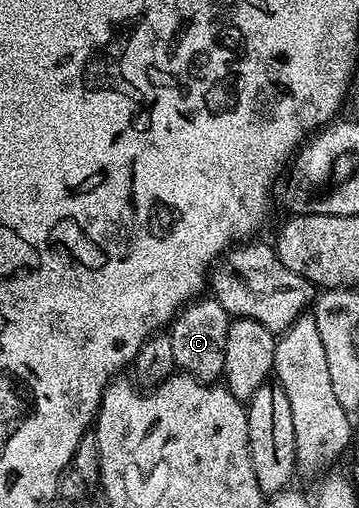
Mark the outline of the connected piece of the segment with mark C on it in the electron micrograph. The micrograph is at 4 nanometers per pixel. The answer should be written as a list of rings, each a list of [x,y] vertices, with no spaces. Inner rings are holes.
[[[215,298],[190,300],[178,311],[168,325],[176,367],[182,373],[196,380],[213,382],[225,371],[225,351],[227,350],[227,330],[231,319],[229,312]]]

